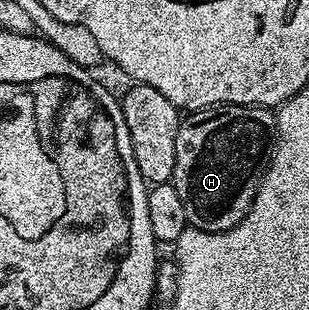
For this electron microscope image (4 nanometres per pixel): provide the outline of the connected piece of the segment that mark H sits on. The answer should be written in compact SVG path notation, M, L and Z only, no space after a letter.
M209 106L206 110L190 111L180 121L177 132L177 164L173 164L171 182L185 203L188 227L205 232L225 232L245 220L259 191L263 173L271 163L276 137L276 111L265 106Z

